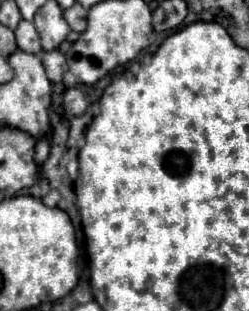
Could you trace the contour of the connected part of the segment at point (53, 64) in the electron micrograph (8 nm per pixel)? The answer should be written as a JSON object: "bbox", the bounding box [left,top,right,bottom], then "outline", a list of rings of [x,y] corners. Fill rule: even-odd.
{"bbox":[41,50,67,84],"outline":[[[53,50],[53,52],[43,52],[41,58],[43,58],[43,64],[45,64],[45,70],[47,70],[49,80],[53,84],[59,84],[63,80],[63,72],[67,70],[65,56],[59,50]]]}

